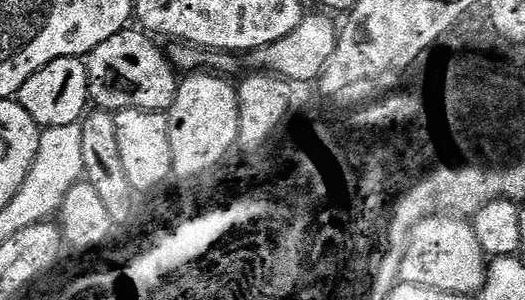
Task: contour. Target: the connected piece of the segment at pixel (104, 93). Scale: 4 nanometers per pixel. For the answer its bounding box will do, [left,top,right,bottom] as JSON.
[85,26,180,114]

